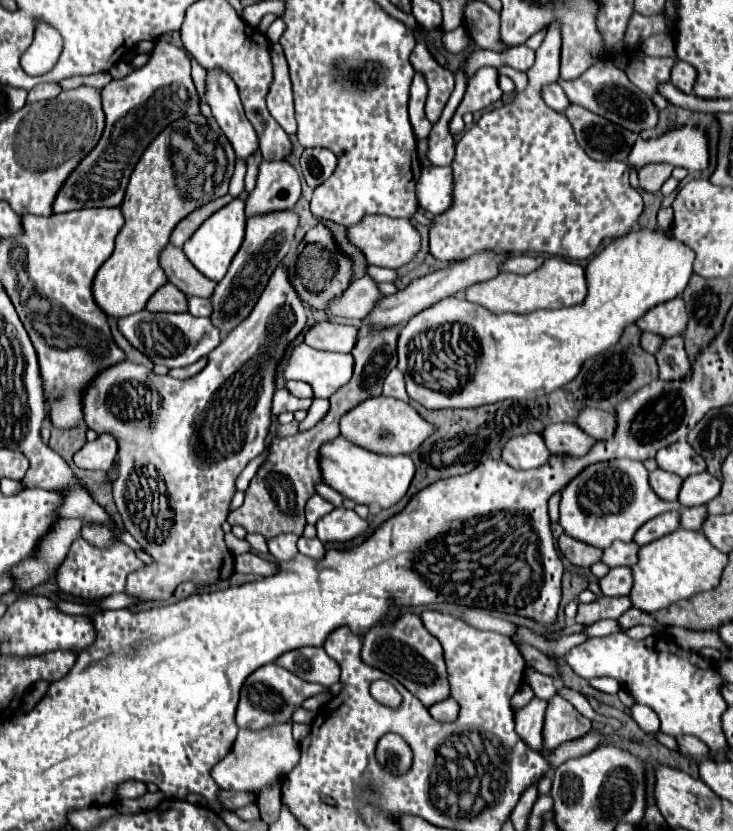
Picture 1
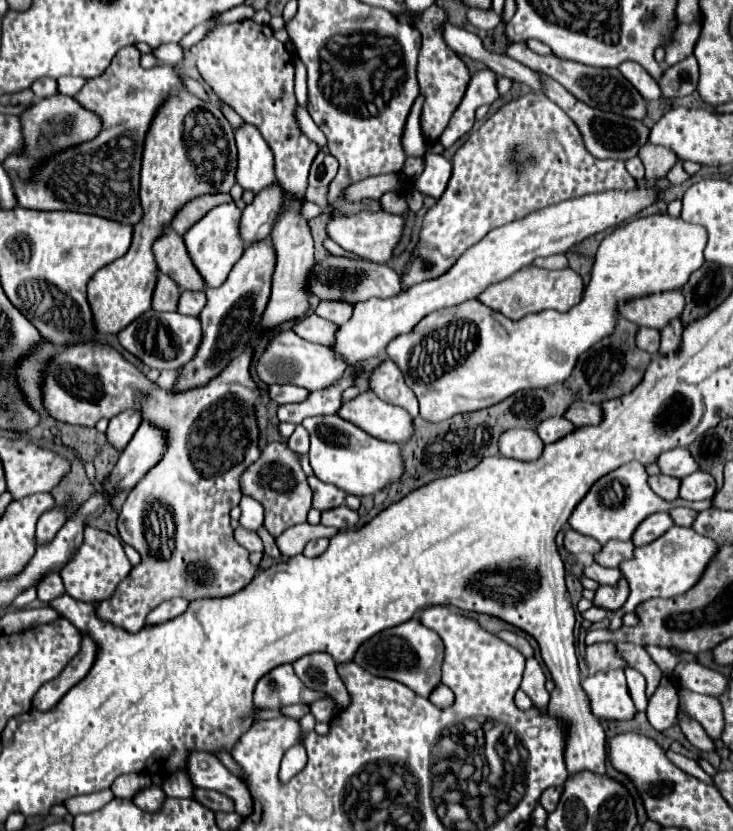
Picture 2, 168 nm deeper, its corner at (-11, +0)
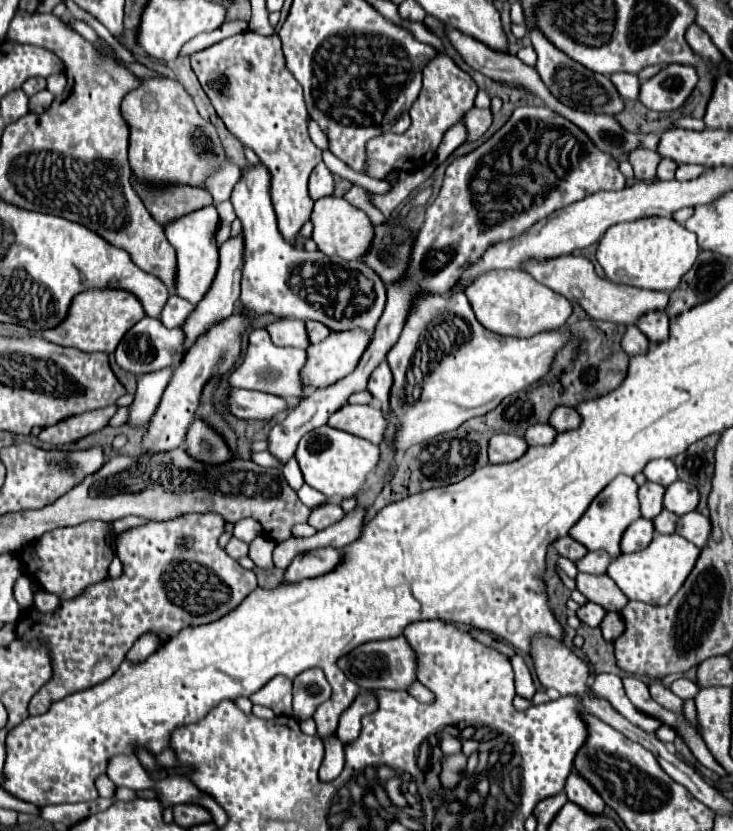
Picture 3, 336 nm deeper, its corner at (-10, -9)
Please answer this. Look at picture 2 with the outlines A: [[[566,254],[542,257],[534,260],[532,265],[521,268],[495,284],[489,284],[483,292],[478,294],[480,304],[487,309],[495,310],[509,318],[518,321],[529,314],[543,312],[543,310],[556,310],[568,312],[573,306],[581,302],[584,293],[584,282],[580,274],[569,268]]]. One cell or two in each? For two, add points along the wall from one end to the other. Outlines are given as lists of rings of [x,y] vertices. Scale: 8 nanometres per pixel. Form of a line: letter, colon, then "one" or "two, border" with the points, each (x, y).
A: two, border (532, 265), (545, 269), (563, 269), (568, 267)

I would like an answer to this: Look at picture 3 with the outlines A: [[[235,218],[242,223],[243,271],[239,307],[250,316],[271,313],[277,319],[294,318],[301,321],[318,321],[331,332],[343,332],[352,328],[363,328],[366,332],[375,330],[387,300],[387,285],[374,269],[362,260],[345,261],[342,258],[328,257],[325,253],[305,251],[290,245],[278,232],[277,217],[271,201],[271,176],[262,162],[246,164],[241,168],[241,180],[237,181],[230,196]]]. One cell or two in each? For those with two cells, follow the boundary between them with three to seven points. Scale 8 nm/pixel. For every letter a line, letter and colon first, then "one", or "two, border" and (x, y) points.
A: one

